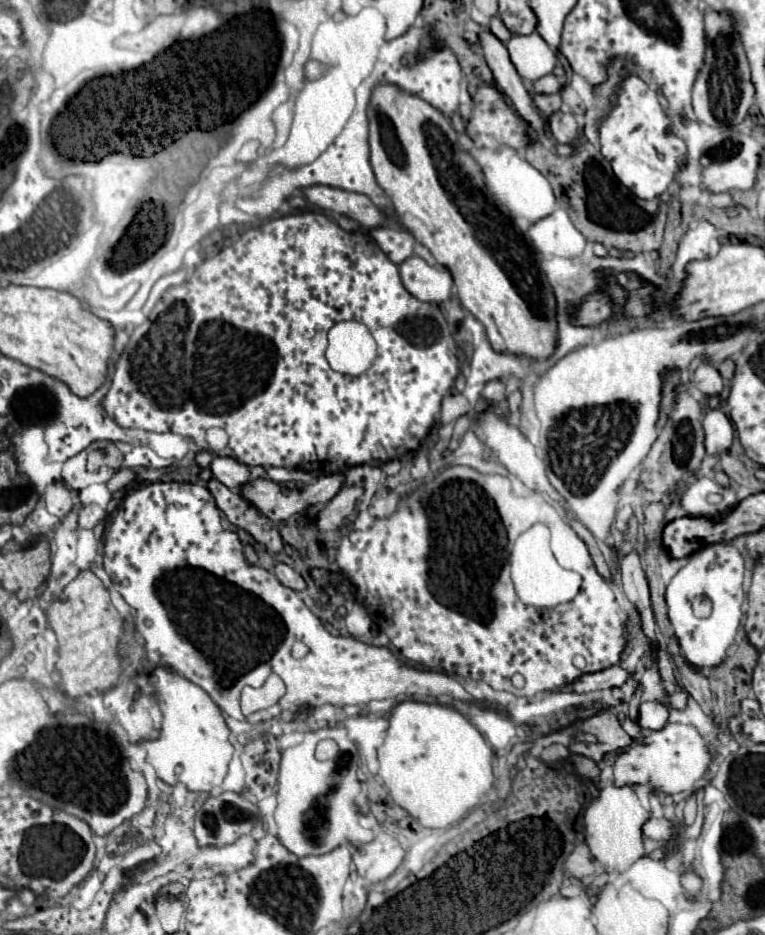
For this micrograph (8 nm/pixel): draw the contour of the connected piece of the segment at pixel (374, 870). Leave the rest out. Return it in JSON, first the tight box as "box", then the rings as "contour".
{"box":[354,833,404,883],"contour":[[[380,833],[374,841],[366,843],[362,851],[362,855],[354,855],[356,871],[370,883],[388,879],[398,869],[404,857],[404,849],[400,847],[400,843],[386,833]]]}

